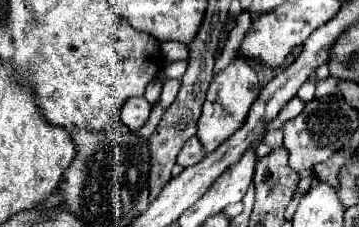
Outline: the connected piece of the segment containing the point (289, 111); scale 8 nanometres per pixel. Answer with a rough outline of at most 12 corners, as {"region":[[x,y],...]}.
{"region":[[293,98],[277,120],[273,120],[271,130],[281,128],[287,120],[295,118],[305,102]]}

